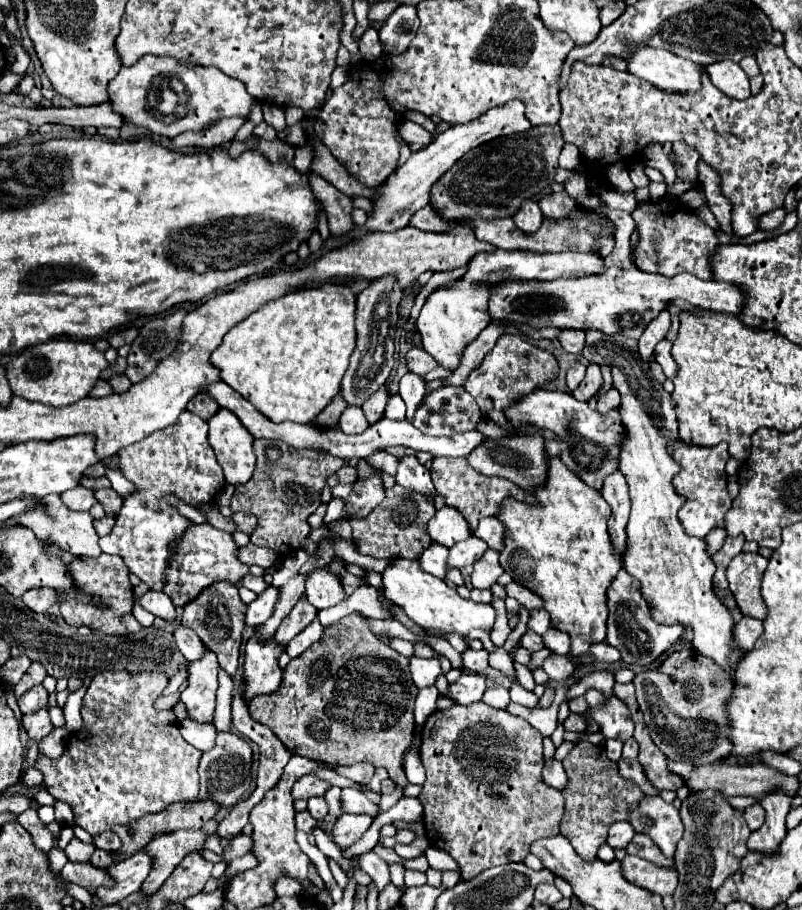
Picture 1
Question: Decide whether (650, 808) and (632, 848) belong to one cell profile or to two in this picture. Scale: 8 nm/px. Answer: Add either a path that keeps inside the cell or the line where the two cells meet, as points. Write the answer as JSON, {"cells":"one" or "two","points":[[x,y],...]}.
{"cells":"two","points":[[638,834],[646,834],[647,837],[650,837],[656,843],[656,846],[662,851],[662,854],[664,854],[664,856],[667,859],[673,860]]}

